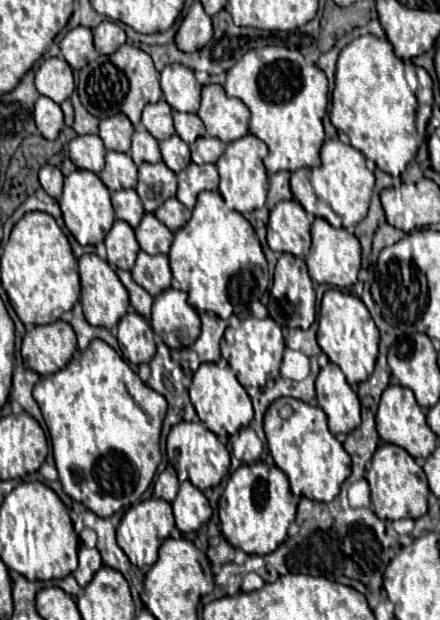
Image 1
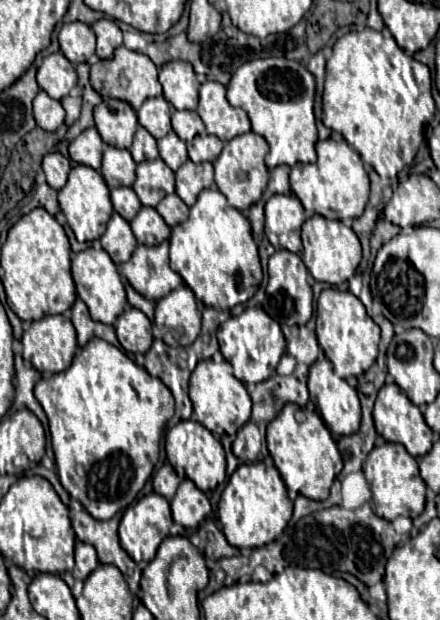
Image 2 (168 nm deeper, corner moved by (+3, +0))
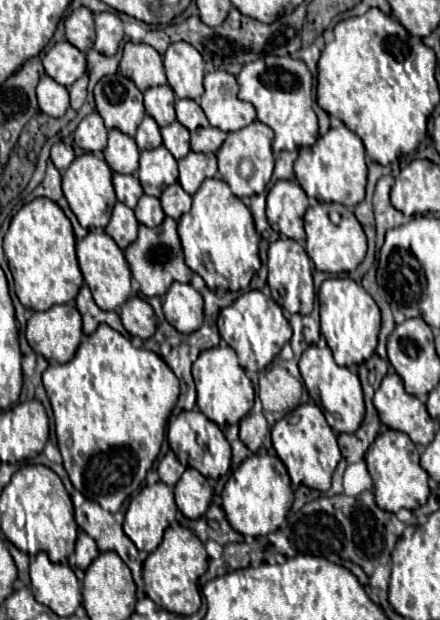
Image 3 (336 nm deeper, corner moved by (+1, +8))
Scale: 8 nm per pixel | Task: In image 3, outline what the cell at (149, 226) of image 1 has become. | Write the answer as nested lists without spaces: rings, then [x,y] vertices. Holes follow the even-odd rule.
[[[143,194],[135,206],[135,216],[141,224],[149,226],[149,228],[157,228],[163,220],[165,220],[165,212],[159,204],[159,198],[155,196],[147,196]]]

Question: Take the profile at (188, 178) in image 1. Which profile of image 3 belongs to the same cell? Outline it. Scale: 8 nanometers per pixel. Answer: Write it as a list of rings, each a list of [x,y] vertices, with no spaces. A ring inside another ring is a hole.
[[[189,152],[178,161],[178,182],[185,192],[195,194],[205,178],[218,173],[217,158],[214,153]]]

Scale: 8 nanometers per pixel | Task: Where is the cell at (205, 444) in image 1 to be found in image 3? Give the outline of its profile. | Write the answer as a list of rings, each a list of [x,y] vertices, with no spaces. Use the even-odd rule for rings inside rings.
[[[181,412],[179,416],[172,416],[169,419],[169,430],[167,438],[171,444],[171,450],[177,454],[178,460],[185,467],[199,470],[203,476],[217,480],[219,476],[227,474],[231,468],[231,446],[225,440],[223,432],[215,422],[205,418],[201,412]]]

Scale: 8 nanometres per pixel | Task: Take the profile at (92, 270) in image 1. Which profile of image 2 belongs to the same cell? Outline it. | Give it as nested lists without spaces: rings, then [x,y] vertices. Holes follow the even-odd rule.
[[[87,248],[73,256],[71,270],[73,270],[75,286],[77,286],[77,296],[87,304],[91,318],[101,324],[113,324],[121,316],[127,298],[125,298],[125,288],[123,288],[121,276],[119,276],[115,264],[111,262],[109,254],[105,250]]]

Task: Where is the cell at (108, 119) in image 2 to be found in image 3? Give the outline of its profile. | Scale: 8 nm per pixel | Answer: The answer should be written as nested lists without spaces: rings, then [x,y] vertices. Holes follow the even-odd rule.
[[[115,72],[111,76],[103,76],[93,92],[97,112],[103,116],[105,126],[109,130],[119,128],[129,136],[135,136],[135,130],[145,116],[143,94],[139,88],[135,88],[135,84],[123,74]]]

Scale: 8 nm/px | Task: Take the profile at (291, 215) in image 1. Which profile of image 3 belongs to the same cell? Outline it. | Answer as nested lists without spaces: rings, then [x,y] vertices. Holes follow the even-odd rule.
[[[277,180],[267,194],[267,220],[279,234],[303,242],[303,214],[307,206],[307,194],[297,180]]]

